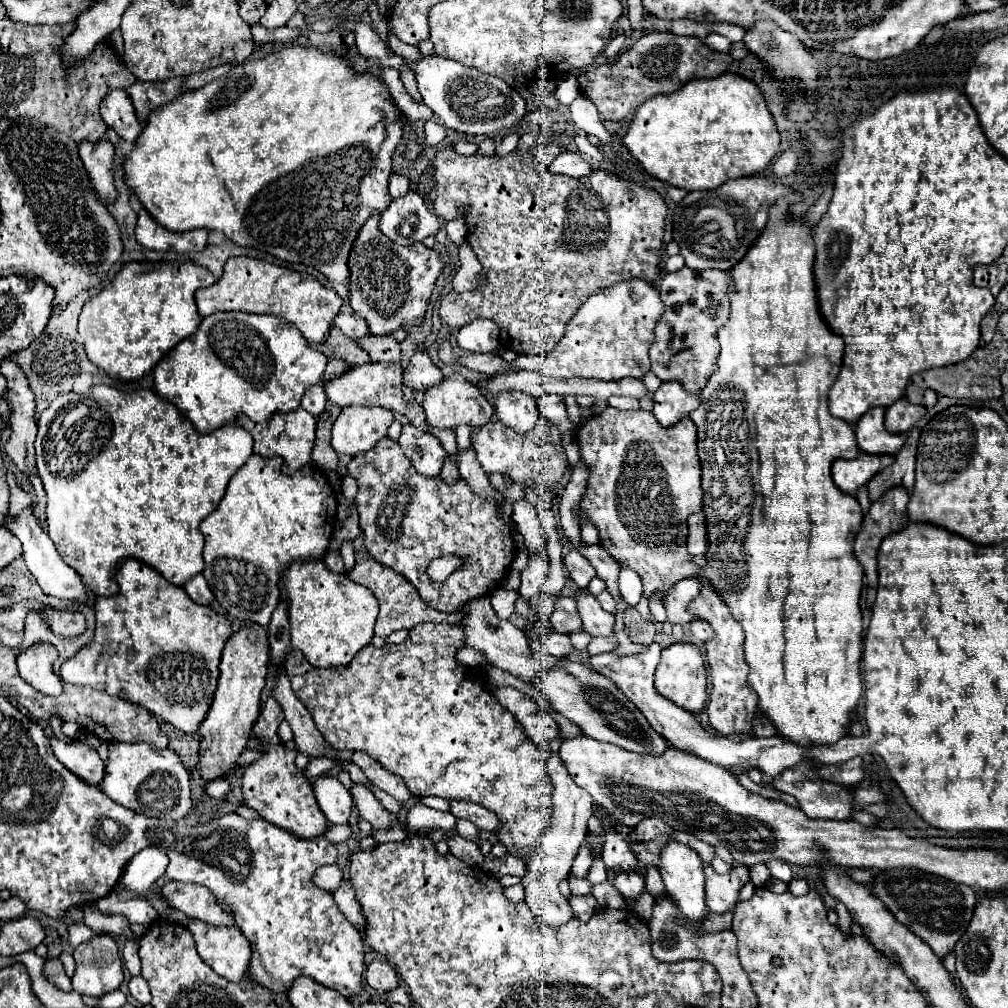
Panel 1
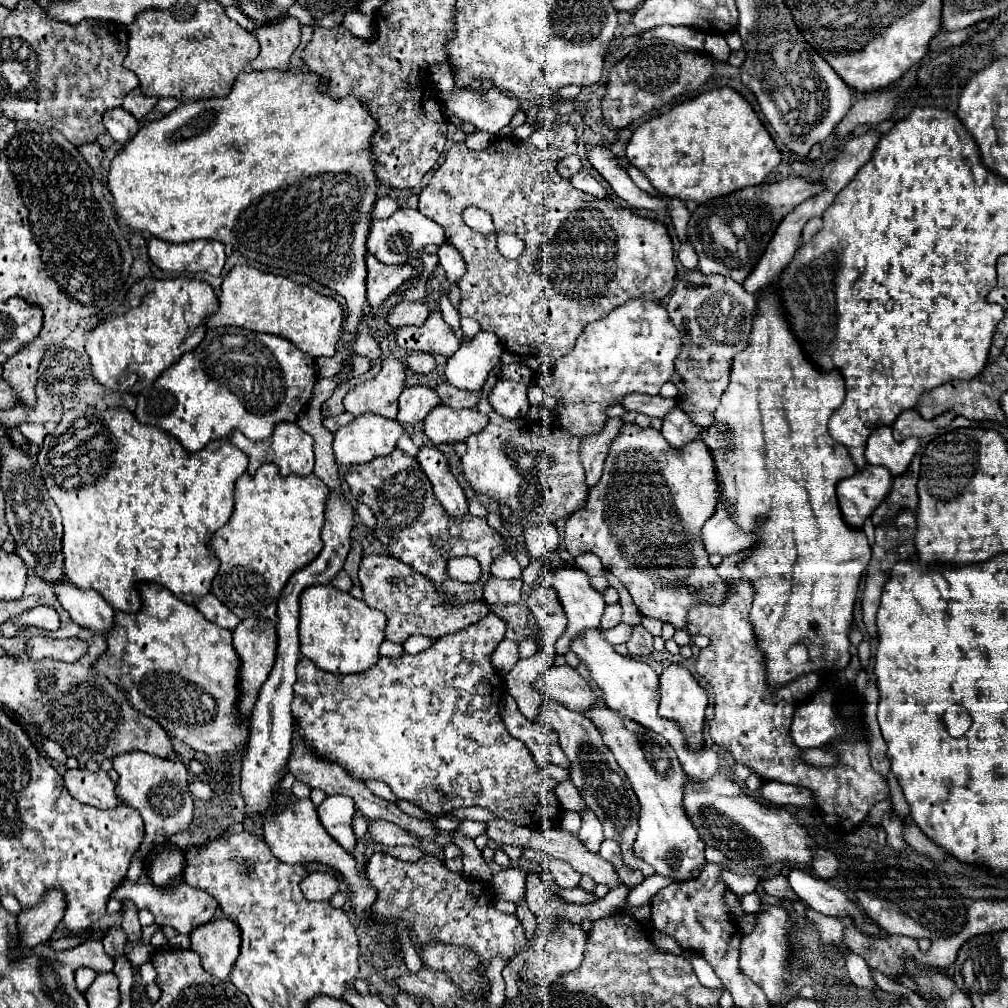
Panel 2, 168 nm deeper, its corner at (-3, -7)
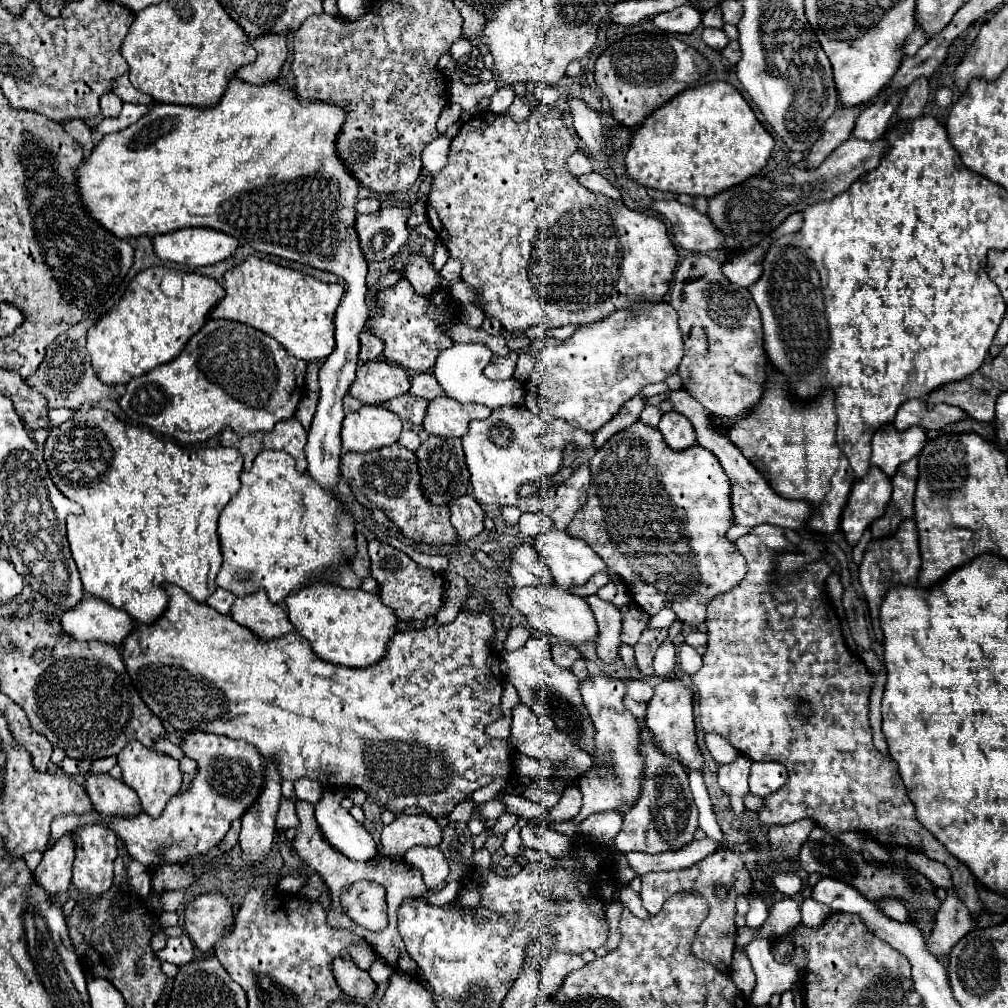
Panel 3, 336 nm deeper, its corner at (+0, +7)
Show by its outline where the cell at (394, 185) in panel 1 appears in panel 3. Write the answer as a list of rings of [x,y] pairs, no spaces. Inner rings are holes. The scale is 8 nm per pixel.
[[[366,198],[356,202],[356,214],[368,214],[368,212],[376,212],[380,208],[380,202],[376,198]]]

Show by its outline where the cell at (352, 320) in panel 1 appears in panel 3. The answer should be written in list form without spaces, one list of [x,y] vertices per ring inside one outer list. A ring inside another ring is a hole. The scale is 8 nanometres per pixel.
[[[370,332],[360,334],[360,360],[362,362],[370,362],[370,360],[380,358],[382,350],[384,350],[384,342],[380,338],[376,338]]]

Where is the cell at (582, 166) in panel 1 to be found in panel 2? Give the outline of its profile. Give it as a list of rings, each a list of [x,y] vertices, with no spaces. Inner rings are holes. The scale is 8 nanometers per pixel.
[[[583,168],[581,172],[577,172],[577,176],[571,176],[569,182],[571,182],[573,188],[583,190],[583,192],[595,196],[595,198],[605,198],[605,196],[607,196],[607,194],[605,194],[605,188],[591,176],[591,172],[589,172],[587,168]]]

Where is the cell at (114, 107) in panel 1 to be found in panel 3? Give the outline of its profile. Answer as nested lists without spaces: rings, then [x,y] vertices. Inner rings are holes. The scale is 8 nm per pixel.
[[[108,92],[100,98],[100,108],[102,108],[104,116],[118,116],[122,110],[122,100],[116,94]]]

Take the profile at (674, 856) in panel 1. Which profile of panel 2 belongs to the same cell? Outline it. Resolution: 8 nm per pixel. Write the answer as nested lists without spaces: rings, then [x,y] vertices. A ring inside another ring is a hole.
[[[597,698],[593,706],[583,712],[583,716],[597,726],[601,738],[605,740],[605,746],[613,752],[617,764],[625,770],[625,774],[633,784],[633,790],[637,792],[641,804],[641,816],[639,816],[639,832],[633,844],[635,856],[651,864],[655,872],[661,876],[669,876],[677,882],[689,880],[691,874],[701,864],[705,864],[705,844],[701,842],[697,830],[687,820],[687,814],[683,810],[681,798],[683,798],[685,772],[673,748],[663,736],[657,736],[653,730],[641,728],[641,724],[637,724],[635,720],[627,720],[619,712],[607,708],[607,704],[601,698]]]

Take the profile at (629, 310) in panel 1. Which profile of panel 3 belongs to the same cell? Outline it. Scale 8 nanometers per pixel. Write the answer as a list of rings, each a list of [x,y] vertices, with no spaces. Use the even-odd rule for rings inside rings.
[[[638,302],[632,308],[618,310],[600,322],[582,326],[568,340],[546,340],[540,360],[534,364],[532,376],[522,384],[526,392],[524,406],[530,412],[562,418],[566,424],[594,434],[600,430],[626,400],[636,396],[644,386],[652,382],[664,382],[678,372],[684,354],[682,336],[678,328],[678,314],[668,302]]]

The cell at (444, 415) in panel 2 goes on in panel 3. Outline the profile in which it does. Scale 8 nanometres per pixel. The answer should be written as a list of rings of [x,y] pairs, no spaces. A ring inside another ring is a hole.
[[[440,396],[428,404],[424,430],[442,438],[462,438],[470,420],[488,418],[490,412],[492,410],[482,404],[460,404],[448,396]]]

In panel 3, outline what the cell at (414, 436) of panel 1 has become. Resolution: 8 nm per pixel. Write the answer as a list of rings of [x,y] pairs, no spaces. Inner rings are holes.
[[[460,496],[454,498],[450,504],[452,512],[452,526],[458,532],[460,542],[474,540],[484,530],[484,512],[480,504],[472,496]]]

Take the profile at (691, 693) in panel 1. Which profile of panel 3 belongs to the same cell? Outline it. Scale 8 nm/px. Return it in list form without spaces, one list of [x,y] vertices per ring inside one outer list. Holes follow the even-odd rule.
[[[666,678],[662,680],[654,696],[648,704],[646,714],[646,728],[652,732],[652,738],[656,746],[662,750],[662,754],[678,760],[686,770],[702,770],[704,758],[696,746],[696,730],[694,730],[694,714],[692,714],[692,692],[682,684],[682,680]]]

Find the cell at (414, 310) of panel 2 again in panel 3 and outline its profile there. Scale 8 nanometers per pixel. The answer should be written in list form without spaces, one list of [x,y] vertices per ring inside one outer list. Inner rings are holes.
[[[412,254],[404,268],[404,278],[414,286],[418,294],[432,294],[440,284],[440,274],[434,270],[426,256]]]

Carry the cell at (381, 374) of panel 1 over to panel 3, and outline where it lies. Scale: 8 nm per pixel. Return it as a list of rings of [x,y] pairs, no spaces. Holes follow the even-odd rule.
[[[372,360],[358,368],[350,394],[364,404],[382,404],[410,390],[408,372],[396,362]]]

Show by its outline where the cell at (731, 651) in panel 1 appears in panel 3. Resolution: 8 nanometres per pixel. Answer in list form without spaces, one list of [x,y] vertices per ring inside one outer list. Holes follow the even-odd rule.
[[[756,526],[750,534],[736,540],[736,546],[748,562],[748,574],[734,590],[710,600],[706,616],[710,638],[708,650],[704,654],[704,666],[692,676],[692,684],[698,690],[700,724],[704,732],[720,734],[750,760],[780,762],[788,770],[788,782],[776,794],[762,800],[762,808],[756,812],[760,822],[764,826],[784,826],[810,818],[834,838],[844,832],[864,832],[888,850],[906,848],[922,852],[928,858],[946,864],[952,876],[952,888],[972,918],[988,912],[976,894],[978,882],[972,872],[950,856],[924,826],[918,826],[914,806],[906,796],[896,762],[890,756],[880,754],[872,744],[868,706],[874,674],[844,644],[840,620],[824,586],[826,578],[832,574],[832,566],[820,558],[804,564],[796,572],[778,574],[778,556],[796,552],[784,536],[784,530],[778,526]],[[802,700],[810,704],[810,714],[806,718],[798,712]]]

